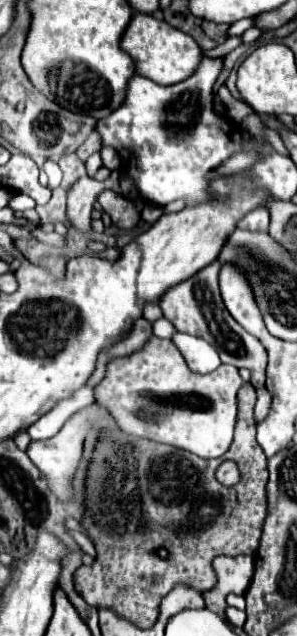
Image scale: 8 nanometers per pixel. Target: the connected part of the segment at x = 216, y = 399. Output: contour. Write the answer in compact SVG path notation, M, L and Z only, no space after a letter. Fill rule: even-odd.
M150 336L142 350L136 350L124 358L112 358L112 362L108 362L104 380L94 388L94 398L112 414L116 424L126 434L170 444L194 452L200 458L220 458L232 444L236 424L236 392L242 384L244 380L240 378L238 368L230 364L222 364L218 370L204 376L190 372L172 340Z

